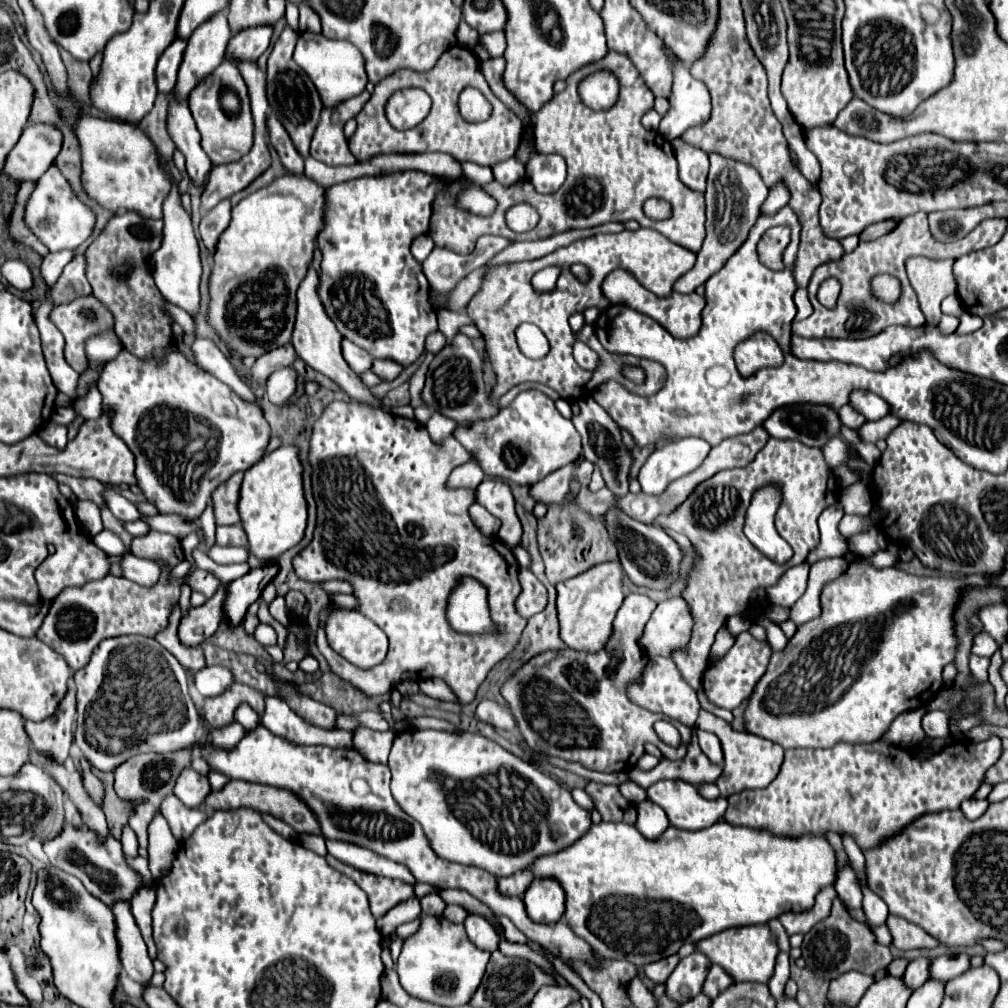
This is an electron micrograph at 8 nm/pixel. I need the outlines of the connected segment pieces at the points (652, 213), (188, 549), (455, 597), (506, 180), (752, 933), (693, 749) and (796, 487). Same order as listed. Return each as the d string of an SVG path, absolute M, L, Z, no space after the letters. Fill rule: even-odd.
M649 198L643 205L643 211L646 216L654 220L664 220L669 218L672 214L672 206L669 205L668 211L666 209L666 202L659 202L657 198ZM662 212L670 212L670 214L663 214Z
M195 532L189 534L186 538L181 540L181 548L185 555L185 559L191 563L191 568L185 577L188 577L196 568L196 564L192 557L192 552L194 549L198 547L198 545L199 545L199 540Z
M470 576L460 578L446 600L446 618L452 630L470 636L498 634L500 630L490 616L486 598L484 584Z
M510 158L510 160L504 160L502 164L496 164L492 168L492 172L494 172L496 182L500 182L502 186L512 186L524 178L524 166L516 158Z
M766 924L756 928L728 928L728 932L718 932L716 936L710 936L708 940L700 940L700 944L696 946L700 952L708 956L712 964L722 966L734 978L734 982L768 984L768 980L772 978L778 946Z
M692 726L692 740L688 744L687 754L680 762L672 760L660 760L660 764L654 770L642 772L638 768L630 770L630 780L636 782L642 788L648 788L664 778L680 778L684 782L690 782L694 786L702 782L716 782L718 776L722 774L722 766L710 762L706 754L698 746L696 738L696 726Z
M770 438L746 468L724 470L712 476L708 482L700 484L700 488L692 492L694 496L672 512L672 516L660 516L654 522L660 528L682 532L696 550L696 560L682 590L682 598L686 600L694 620L692 636L686 648L672 652L676 668L695 691L702 688L702 676L708 668L708 652L716 630L722 626L722 620L744 612L750 594L758 586L774 586L782 572L806 561L808 554L820 544L818 516L824 512L824 508L838 502L838 492L840 486L836 484L832 468L828 468L824 462L820 448L808 448L796 440ZM768 482L778 482L782 486L784 500L776 512L776 528L778 534L794 548L792 560L783 565L768 560L742 532L744 510L750 504L752 492Z

